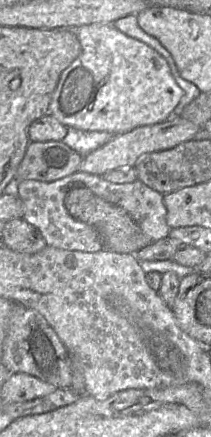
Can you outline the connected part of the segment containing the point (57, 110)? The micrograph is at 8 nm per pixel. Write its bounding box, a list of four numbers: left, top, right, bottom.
[49,24,184,135]

